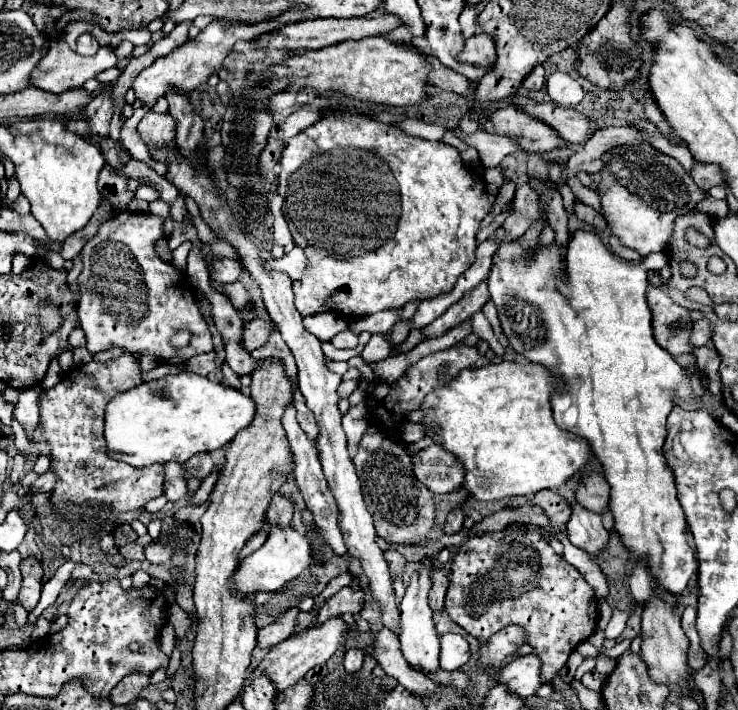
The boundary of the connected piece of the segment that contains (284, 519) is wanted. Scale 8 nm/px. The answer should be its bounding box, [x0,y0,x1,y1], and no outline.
[265,495,293,527]

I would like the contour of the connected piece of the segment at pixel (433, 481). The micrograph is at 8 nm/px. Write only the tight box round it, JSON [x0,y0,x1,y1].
[411,445,463,493]

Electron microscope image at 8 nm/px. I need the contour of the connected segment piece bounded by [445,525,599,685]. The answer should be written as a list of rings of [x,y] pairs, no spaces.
[[[509,525],[501,533],[469,537],[451,563],[445,611],[451,621],[481,643],[507,625],[525,629],[527,643],[541,659],[541,681],[551,685],[577,645],[595,631],[599,605],[591,585],[551,549],[545,537],[535,547],[519,547],[525,531],[525,527]]]

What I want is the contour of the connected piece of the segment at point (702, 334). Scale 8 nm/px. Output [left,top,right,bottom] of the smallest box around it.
[689,319,711,347]

